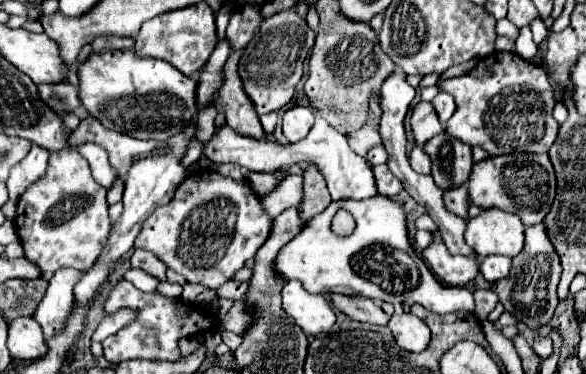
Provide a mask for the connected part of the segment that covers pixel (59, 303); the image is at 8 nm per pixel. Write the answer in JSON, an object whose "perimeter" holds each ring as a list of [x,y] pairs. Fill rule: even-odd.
{"perimeter":[[[60,268],[54,272],[46,296],[34,312],[34,320],[42,326],[46,340],[50,340],[50,336],[54,336],[54,332],[66,324],[66,316],[70,316],[74,310],[74,284],[78,284],[82,272],[86,270]]]}

